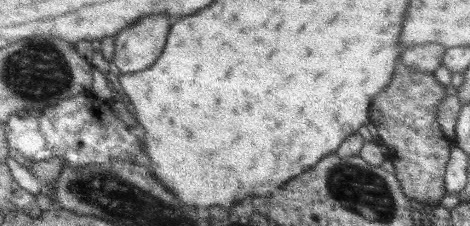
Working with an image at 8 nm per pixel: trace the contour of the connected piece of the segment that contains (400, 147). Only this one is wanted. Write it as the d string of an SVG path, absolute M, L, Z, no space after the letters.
M397 67L394 71L394 79L390 85L375 95L371 103L370 121L373 123L381 137L380 143L384 150L389 152L396 160L395 177L399 181L406 197L412 198L424 206L438 206L438 201L444 197L444 173L446 163L450 159L450 141L445 138L444 132L437 122L435 113L437 105L448 96L454 94L454 88L450 85L442 85L436 81L433 72L412 71L408 67Z

